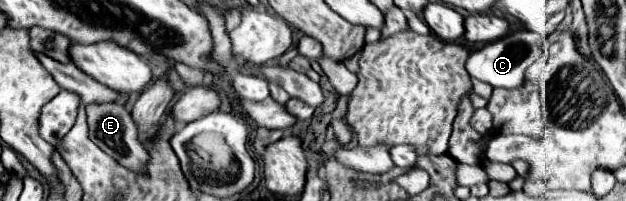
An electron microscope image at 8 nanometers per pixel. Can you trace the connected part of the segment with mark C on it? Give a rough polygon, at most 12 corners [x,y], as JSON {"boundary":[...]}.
{"boundary":[[533,30],[503,36],[467,60],[467,72],[499,88],[525,82],[543,56]]}

